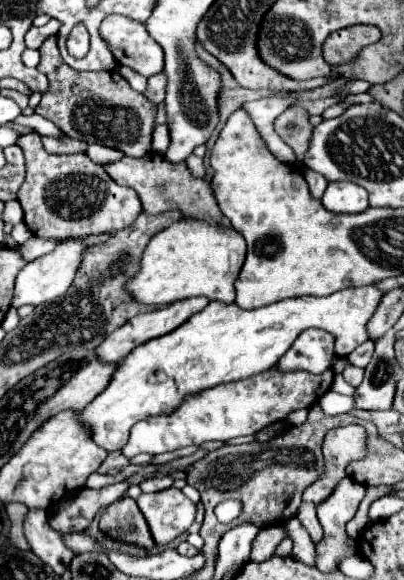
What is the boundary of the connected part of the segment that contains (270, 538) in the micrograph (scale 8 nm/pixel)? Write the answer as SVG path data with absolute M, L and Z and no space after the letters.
M268 526L262 528L254 542L252 542L252 552L250 552L250 562L264 562L274 554L274 548L280 544L280 540L286 538L282 526Z

